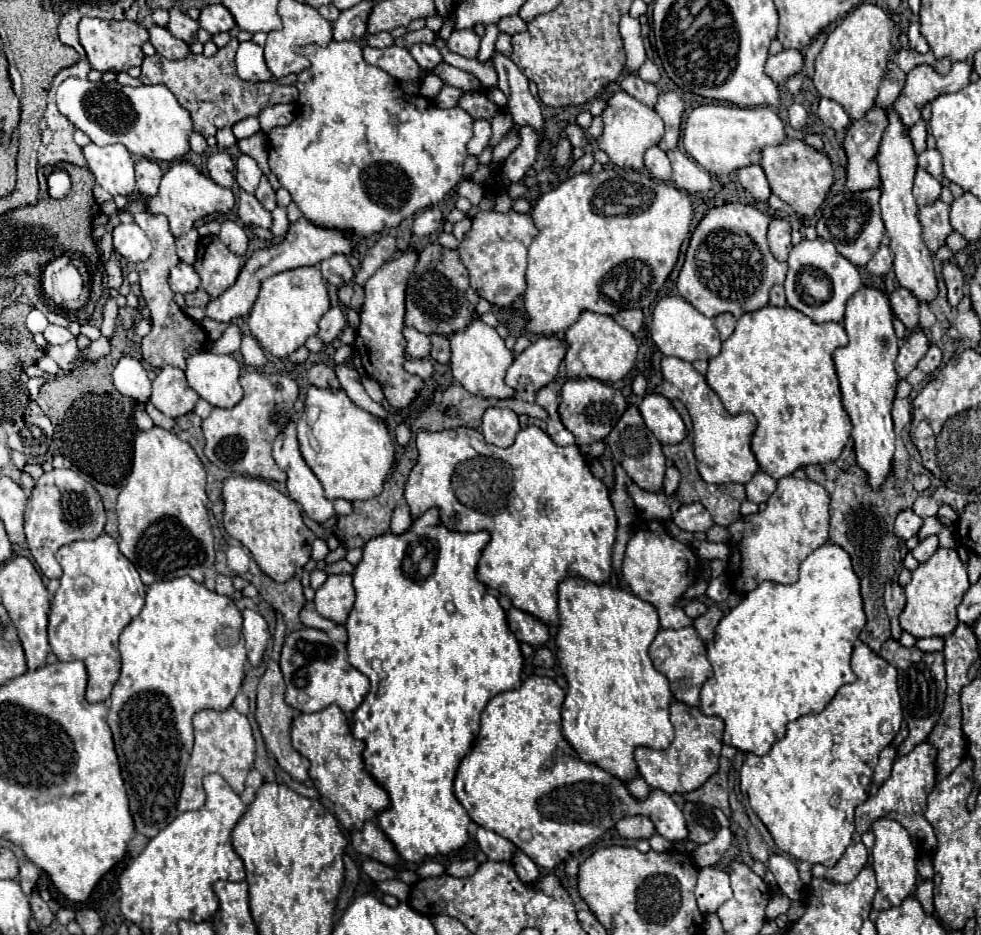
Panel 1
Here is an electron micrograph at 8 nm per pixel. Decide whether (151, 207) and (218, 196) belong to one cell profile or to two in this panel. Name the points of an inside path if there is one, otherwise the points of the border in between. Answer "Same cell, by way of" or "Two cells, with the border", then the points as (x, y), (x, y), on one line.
Same cell, by way of (175, 201)

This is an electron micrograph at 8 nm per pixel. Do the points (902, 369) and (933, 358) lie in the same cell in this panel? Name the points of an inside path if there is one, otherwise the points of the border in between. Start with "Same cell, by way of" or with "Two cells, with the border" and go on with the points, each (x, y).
Two cells, with the border (917, 368), (920, 359), (922, 359), (922, 357), (926, 355), (926, 351), (928, 351), (931, 344)

